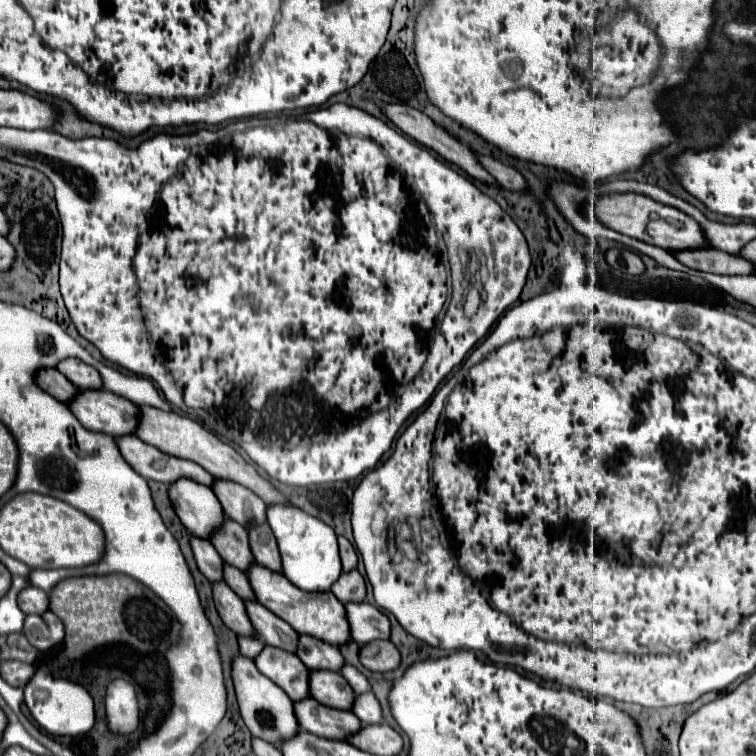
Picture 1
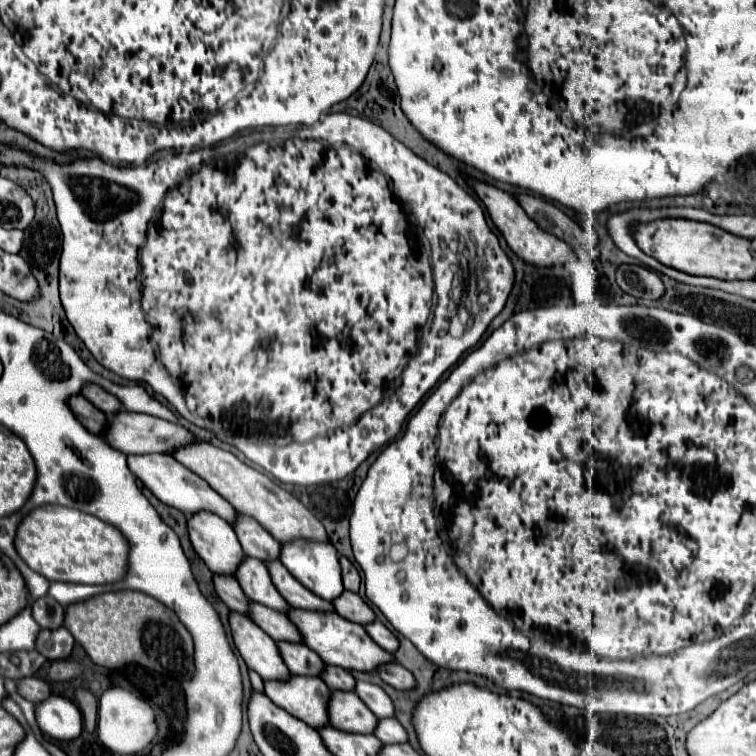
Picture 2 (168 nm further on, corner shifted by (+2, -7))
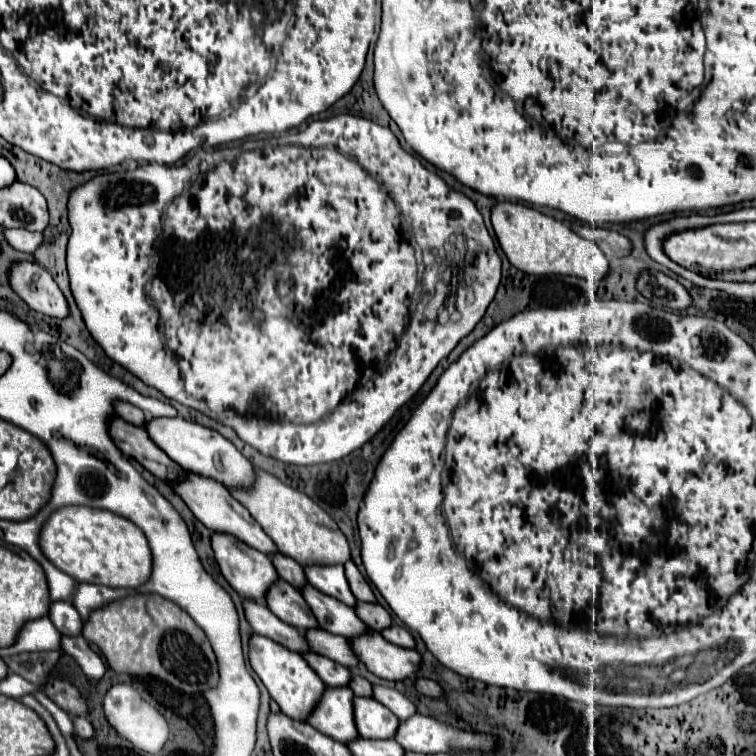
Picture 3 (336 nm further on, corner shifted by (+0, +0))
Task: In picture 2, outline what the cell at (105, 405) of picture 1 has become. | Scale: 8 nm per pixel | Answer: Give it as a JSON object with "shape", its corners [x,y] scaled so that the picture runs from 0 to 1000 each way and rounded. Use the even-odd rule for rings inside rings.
{"shape":[[[159,544],[148,554],[148,570],[143,570],[143,586],[167,602],[175,599],[214,599],[214,602],[228,602],[230,597],[249,591],[251,586],[259,586],[259,578],[243,567],[241,562],[201,552],[201,549],[188,549],[188,546],[172,546],[172,544]]]}

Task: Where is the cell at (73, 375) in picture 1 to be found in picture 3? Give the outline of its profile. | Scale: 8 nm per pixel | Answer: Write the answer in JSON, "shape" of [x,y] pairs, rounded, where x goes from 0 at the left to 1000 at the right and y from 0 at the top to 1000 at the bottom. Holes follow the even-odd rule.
{"shape":[[[151,529],[151,545],[156,550],[161,550],[167,558],[172,561],[180,561],[180,563],[188,563],[193,558],[193,550],[185,540],[169,534],[169,532],[161,532],[161,529]]]}

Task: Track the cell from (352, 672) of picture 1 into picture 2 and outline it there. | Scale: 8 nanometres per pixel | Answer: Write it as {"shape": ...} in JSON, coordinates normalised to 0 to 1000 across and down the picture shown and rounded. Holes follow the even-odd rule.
{"shape":[[[474,901],[468,917],[487,933],[487,938],[489,938],[500,951],[521,948],[521,930],[519,930],[519,925],[511,919],[511,914],[508,914],[505,909],[500,909],[500,906],[495,906],[495,903]]]}

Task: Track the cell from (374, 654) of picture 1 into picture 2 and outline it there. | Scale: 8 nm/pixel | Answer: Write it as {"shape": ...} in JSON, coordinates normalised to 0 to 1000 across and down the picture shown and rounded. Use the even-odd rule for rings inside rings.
{"shape":[[[516,877],[516,880],[503,882],[503,885],[500,885],[500,893],[503,893],[513,906],[519,906],[521,911],[534,911],[534,914],[540,914],[540,911],[548,911],[548,909],[550,909],[548,893],[545,893],[540,885],[534,885],[529,877]]]}

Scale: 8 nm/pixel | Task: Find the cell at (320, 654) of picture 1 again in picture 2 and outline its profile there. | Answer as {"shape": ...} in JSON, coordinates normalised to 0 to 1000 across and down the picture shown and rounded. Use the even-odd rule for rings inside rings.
{"shape":[[[434,880],[434,888],[429,888],[429,893],[423,896],[429,898],[429,903],[434,903],[434,909],[439,909],[439,914],[468,914],[471,909],[471,898],[450,882]]]}

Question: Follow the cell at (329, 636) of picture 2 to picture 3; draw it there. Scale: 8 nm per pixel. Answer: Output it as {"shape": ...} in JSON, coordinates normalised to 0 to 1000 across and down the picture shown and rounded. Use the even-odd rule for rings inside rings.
{"shape":[[[497,833],[495,841],[476,841],[474,847],[463,847],[463,857],[481,884],[508,899],[542,897],[556,881],[556,865],[550,860],[516,852]]]}

